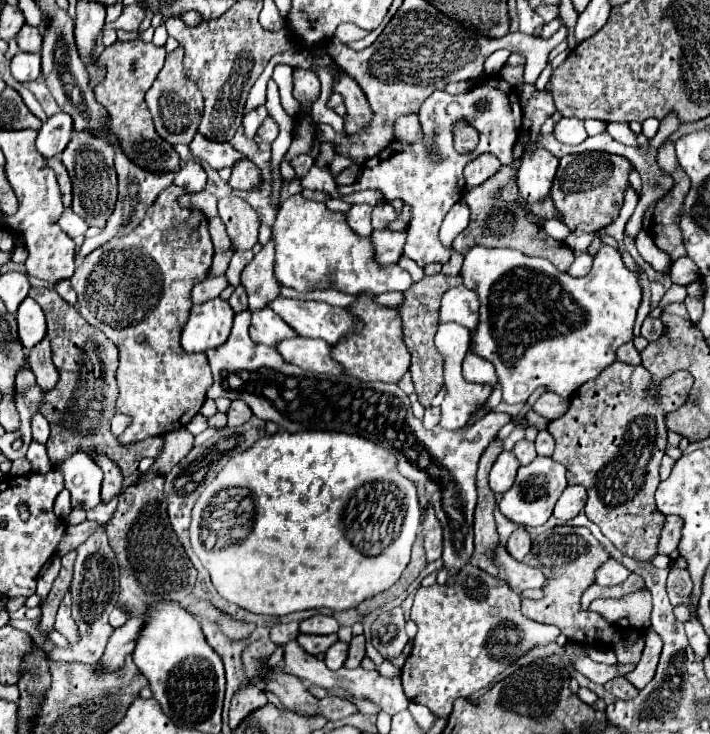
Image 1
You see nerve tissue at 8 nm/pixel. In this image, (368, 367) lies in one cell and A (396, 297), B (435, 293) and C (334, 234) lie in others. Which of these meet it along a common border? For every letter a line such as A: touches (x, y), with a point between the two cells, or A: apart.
A: touches (382, 305)
B: touches (403, 339)
C: touches (365, 293)

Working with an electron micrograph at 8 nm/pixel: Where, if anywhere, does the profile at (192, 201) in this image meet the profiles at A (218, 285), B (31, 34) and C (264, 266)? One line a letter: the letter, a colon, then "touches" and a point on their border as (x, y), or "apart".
A: apart
B: apart
C: apart

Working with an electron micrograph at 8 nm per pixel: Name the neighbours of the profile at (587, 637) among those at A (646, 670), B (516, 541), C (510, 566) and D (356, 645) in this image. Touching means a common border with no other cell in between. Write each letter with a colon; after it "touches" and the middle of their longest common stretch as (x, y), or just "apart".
A: touches (643, 648)
B: touches (529, 550)
C: touches (539, 571)
D: apart

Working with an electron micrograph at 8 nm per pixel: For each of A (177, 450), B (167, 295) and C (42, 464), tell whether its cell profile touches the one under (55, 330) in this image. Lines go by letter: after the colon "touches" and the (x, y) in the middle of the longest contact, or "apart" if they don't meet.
A: touches (160, 447)
B: touches (113, 343)
C: touches (48, 455)

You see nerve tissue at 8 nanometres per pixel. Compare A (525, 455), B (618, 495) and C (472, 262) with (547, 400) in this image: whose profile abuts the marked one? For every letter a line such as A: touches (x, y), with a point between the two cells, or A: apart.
A: apart
B: touches (564, 413)
C: touches (558, 394)

